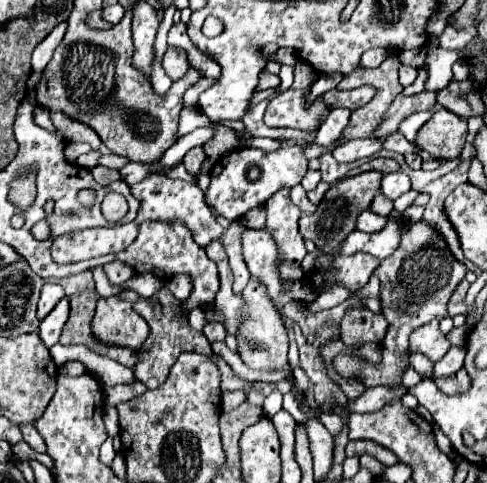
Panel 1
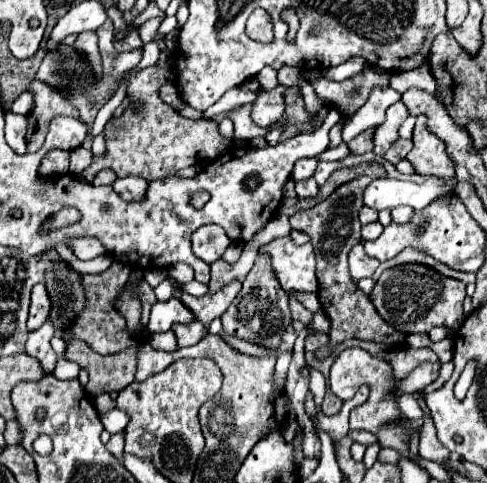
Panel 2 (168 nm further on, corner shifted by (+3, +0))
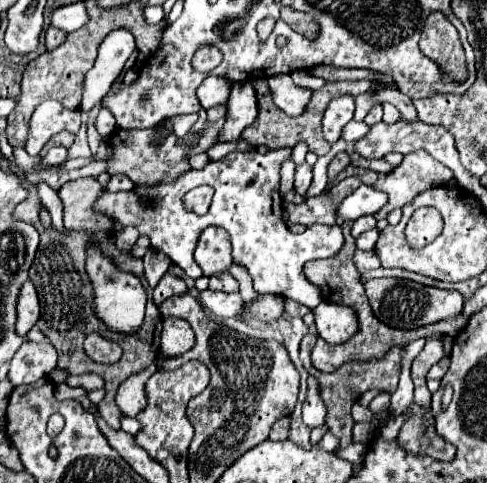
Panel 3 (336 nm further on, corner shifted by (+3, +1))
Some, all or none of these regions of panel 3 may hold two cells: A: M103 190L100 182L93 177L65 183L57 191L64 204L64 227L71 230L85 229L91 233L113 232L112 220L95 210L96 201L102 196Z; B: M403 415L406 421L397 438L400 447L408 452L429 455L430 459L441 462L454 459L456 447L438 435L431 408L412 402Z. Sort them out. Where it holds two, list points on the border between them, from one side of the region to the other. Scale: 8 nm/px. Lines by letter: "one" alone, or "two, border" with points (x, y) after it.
A: one
B: one

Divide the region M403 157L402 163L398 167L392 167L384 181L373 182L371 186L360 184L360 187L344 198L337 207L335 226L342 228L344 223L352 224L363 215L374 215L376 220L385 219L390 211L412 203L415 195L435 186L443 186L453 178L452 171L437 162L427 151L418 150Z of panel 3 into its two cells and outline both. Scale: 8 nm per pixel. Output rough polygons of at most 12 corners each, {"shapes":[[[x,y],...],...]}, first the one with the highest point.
{"shapes":[[[427,151],[403,155],[372,188],[388,195],[376,220],[415,195],[450,182],[453,173]],[[368,184],[337,207],[335,226],[380,211],[388,195]]]}

